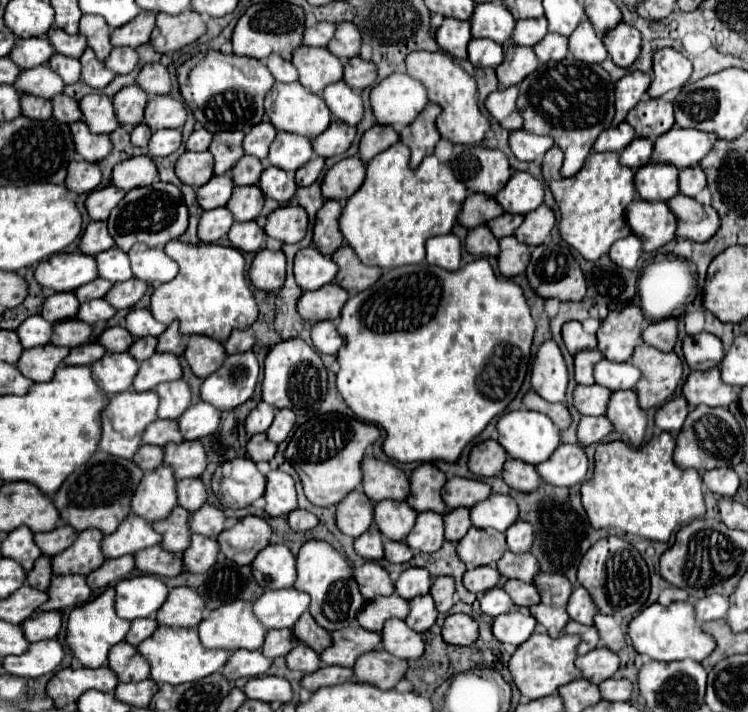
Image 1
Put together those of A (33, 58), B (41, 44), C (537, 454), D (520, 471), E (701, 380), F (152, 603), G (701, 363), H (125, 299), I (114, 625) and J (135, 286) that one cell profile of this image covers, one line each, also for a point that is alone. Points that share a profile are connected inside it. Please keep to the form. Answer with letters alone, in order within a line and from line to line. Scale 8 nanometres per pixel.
A B
C
D
E
F
G
H J
I

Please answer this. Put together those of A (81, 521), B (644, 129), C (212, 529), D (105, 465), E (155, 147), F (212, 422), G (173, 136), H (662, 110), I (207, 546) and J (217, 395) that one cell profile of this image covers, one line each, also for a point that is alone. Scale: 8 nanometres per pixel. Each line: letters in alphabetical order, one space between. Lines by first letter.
A D
B H
C
E G
F
I
J

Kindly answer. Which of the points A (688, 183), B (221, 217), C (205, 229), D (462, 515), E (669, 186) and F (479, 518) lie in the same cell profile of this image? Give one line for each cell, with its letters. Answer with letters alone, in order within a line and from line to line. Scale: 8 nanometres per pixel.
A
B C
D
E
F

